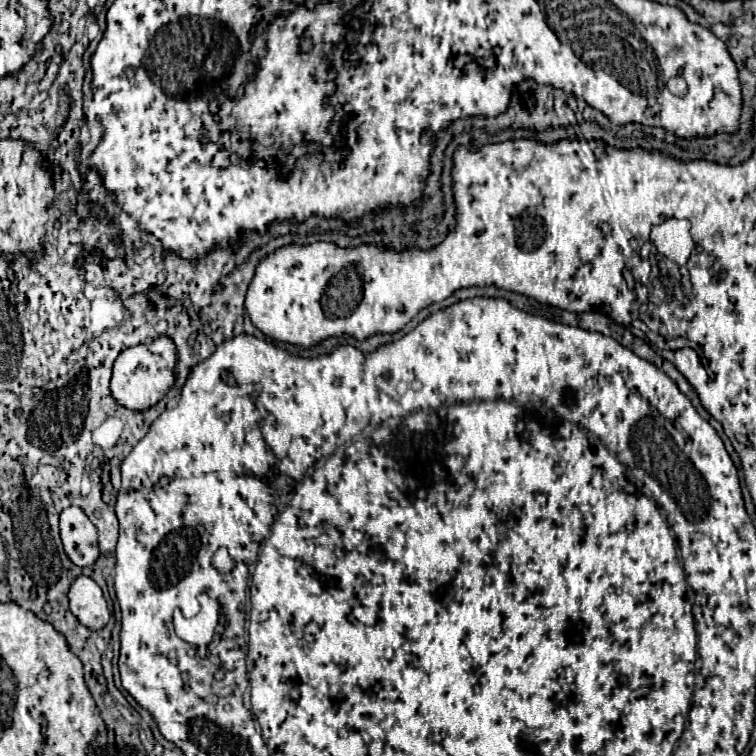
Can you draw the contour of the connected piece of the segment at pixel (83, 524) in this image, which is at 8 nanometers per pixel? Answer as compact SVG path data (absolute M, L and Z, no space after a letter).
M66 508L60 514L60 538L64 544L64 550L72 564L84 568L92 566L96 558L100 556L98 552L98 538L96 538L96 528L88 520L88 516L80 508Z

